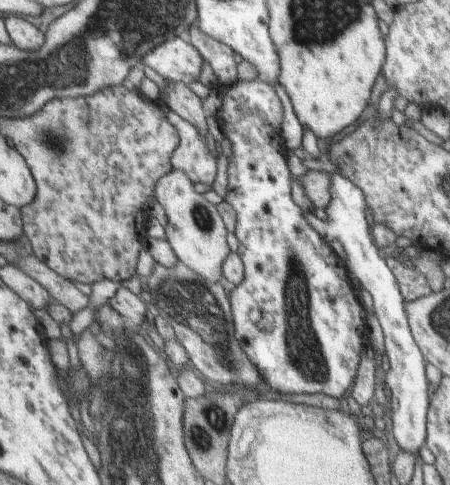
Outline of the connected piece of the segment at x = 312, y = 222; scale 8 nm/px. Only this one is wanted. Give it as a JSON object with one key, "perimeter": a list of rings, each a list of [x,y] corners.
{"perimeter":[[[330,172],[326,175],[330,180],[330,199],[324,208],[326,218],[318,219],[310,210],[305,212],[305,221],[320,237],[337,240],[341,244],[349,274],[371,295],[372,312],[378,318],[384,336],[384,353],[389,363],[384,382],[391,392],[389,396],[393,440],[401,453],[419,456],[417,452],[424,445],[426,412],[430,401],[424,371],[426,361],[411,336],[404,311],[405,300],[400,295],[395,277],[386,262],[379,257],[379,249],[372,241],[370,226],[363,214],[366,206],[363,193],[339,173]]]}

